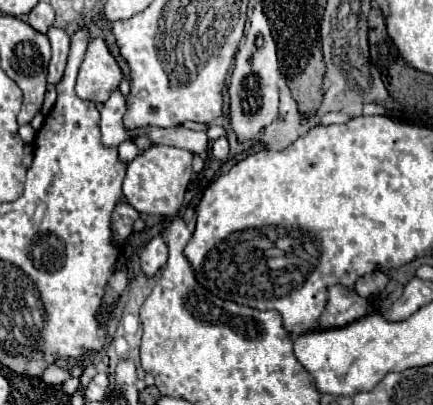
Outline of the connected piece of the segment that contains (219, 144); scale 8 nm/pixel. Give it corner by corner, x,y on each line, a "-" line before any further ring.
219,137
213,141
213,157
223,161
227,159
227,153
229,153
229,145
227,145
227,139
225,137

